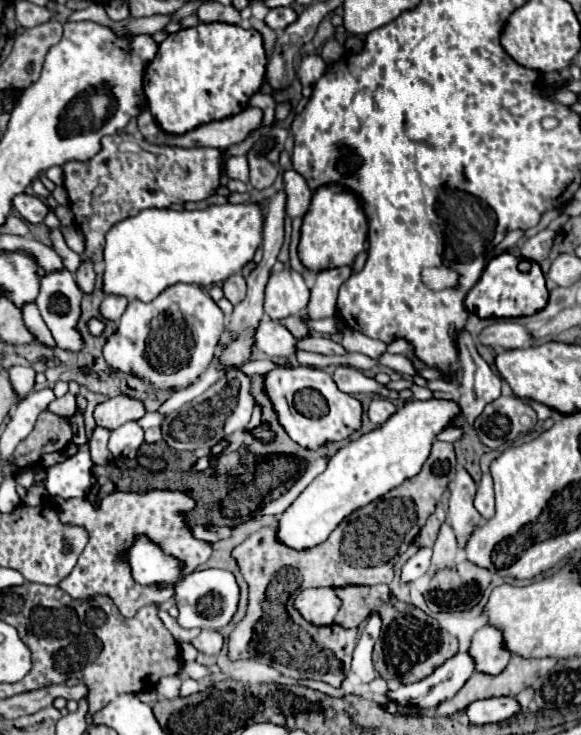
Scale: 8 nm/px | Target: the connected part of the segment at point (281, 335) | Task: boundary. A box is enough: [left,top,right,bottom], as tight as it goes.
[255,320,295,358]

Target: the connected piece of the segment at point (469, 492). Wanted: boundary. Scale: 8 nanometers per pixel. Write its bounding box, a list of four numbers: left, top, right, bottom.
[447,470,481,550]

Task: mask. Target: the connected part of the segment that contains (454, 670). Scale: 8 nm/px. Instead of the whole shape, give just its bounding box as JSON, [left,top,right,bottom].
[389,652,475,708]

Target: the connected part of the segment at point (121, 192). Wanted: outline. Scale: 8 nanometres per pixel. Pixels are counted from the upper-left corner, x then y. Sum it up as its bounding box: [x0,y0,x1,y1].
[63,134,221,264]

